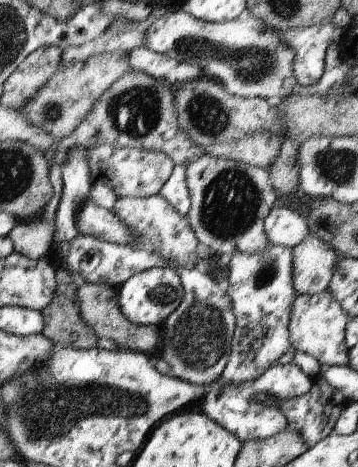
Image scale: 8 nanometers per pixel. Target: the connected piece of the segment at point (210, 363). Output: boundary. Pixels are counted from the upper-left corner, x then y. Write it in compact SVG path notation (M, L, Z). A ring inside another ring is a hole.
M174 268L184 283L185 297L162 328L161 358L169 365L170 374L187 382L209 386L216 382L230 359L236 327L233 305L225 284L198 268Z

